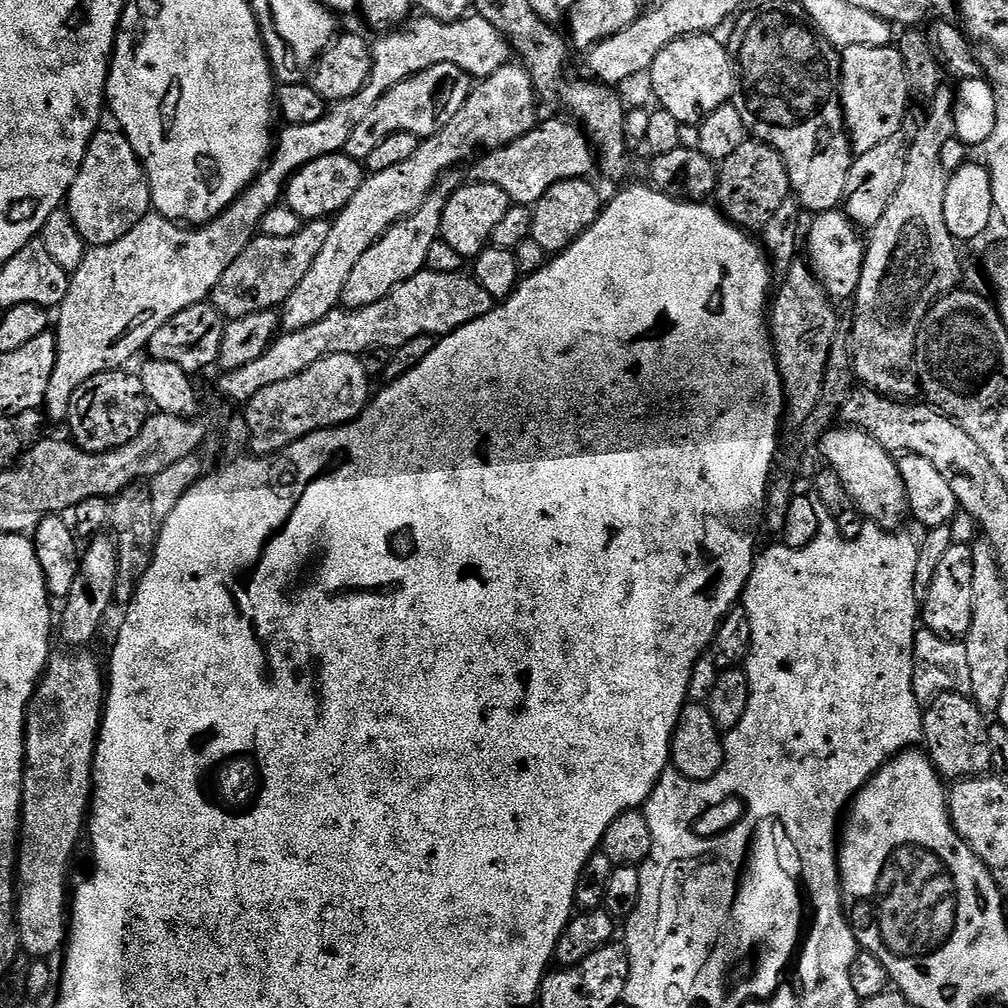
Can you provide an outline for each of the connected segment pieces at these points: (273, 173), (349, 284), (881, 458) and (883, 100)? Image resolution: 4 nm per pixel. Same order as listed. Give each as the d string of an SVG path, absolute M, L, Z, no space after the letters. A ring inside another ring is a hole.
M472 14L462 20L450 21L436 20L432 16L425 15L421 15L419 19L405 23L402 30L393 30L381 35L380 41L371 45L372 73L364 89L357 96L351 96L349 100L335 101L316 122L287 125L281 136L279 133L278 143L271 153L270 162L256 175L252 185L209 224L185 226L175 220L167 220L159 214L149 214L140 219L138 226L134 226L130 234L118 238L118 242L97 244L85 251L82 266L78 266L78 270L71 273L68 293L58 306L60 317L57 320L55 317L54 320L56 361L54 374L50 374L50 387L46 389L43 407L43 411L48 412L50 419L67 421L70 400L84 382L89 382L90 378L103 372L123 369L128 364L127 360L134 359L139 352L143 353L147 349L150 338L158 330L158 326L170 322L170 318L174 318L178 310L186 310L186 306L205 303L211 297L214 286L218 286L222 274L226 274L230 262L234 262L234 258L238 258L238 254L242 254L242 250L251 242L254 230L261 227L261 220L269 208L281 203L284 189L291 180L292 173L306 162L314 162L314 158L343 152L346 142L350 142L350 134L354 134L354 126L358 126L358 122L366 118L366 114L378 102L378 98L382 98L395 84L435 64L453 64L473 78L483 78L494 74L494 70L509 63L508 41L501 32L494 30L494 26L490 26L490 22L486 22L478 15Z
M452 174L445 175L436 189L429 194L426 203L414 215L398 221L393 228L388 228L386 234L382 234L382 238L378 238L378 242L374 242L374 246L370 246L370 250L366 250L362 258L358 258L354 270L350 270L350 278L346 278L346 286L340 299L343 307L353 309L370 306L386 298L386 294L390 294L390 290L394 290L402 282L425 271L430 246L441 239L440 216L444 212L448 197L457 187L458 181Z
M833 426L820 439L818 452L824 455L828 463L825 465L830 471L842 478L851 507L857 508L865 516L865 521L887 532L901 531L904 523L909 523L908 499L897 457L885 450L868 432L855 426Z
M850 46L843 49L838 60L838 91L842 115L848 139L852 142L853 153L859 154L866 150L874 150L874 146L882 146L882 142L886 142L886 138L894 135L909 115L910 93L906 82L906 70L902 70L902 54L899 47Z

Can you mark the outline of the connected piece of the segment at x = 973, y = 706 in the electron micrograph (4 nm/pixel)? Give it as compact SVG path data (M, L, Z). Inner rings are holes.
M943 692L923 709L923 713L924 739L922 744L941 777L955 782L985 775L992 768L988 745L989 721L975 700L960 692Z

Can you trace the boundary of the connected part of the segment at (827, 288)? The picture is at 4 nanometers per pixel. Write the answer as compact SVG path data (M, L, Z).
M843 211L817 212L811 217L812 225L807 225L808 257L806 263L816 275L816 280L824 288L824 292L833 301L851 301L858 290L858 282L862 278L862 266L866 251L866 240L855 224L844 215Z

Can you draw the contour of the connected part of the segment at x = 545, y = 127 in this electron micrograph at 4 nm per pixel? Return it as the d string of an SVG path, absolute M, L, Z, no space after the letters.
M563 119L537 123L522 138L485 151L471 165L473 168L469 170L467 179L474 184L489 184L498 186L498 190L506 190L512 204L534 206L550 186L563 180L591 177L592 168L594 172L593 145L571 119Z

